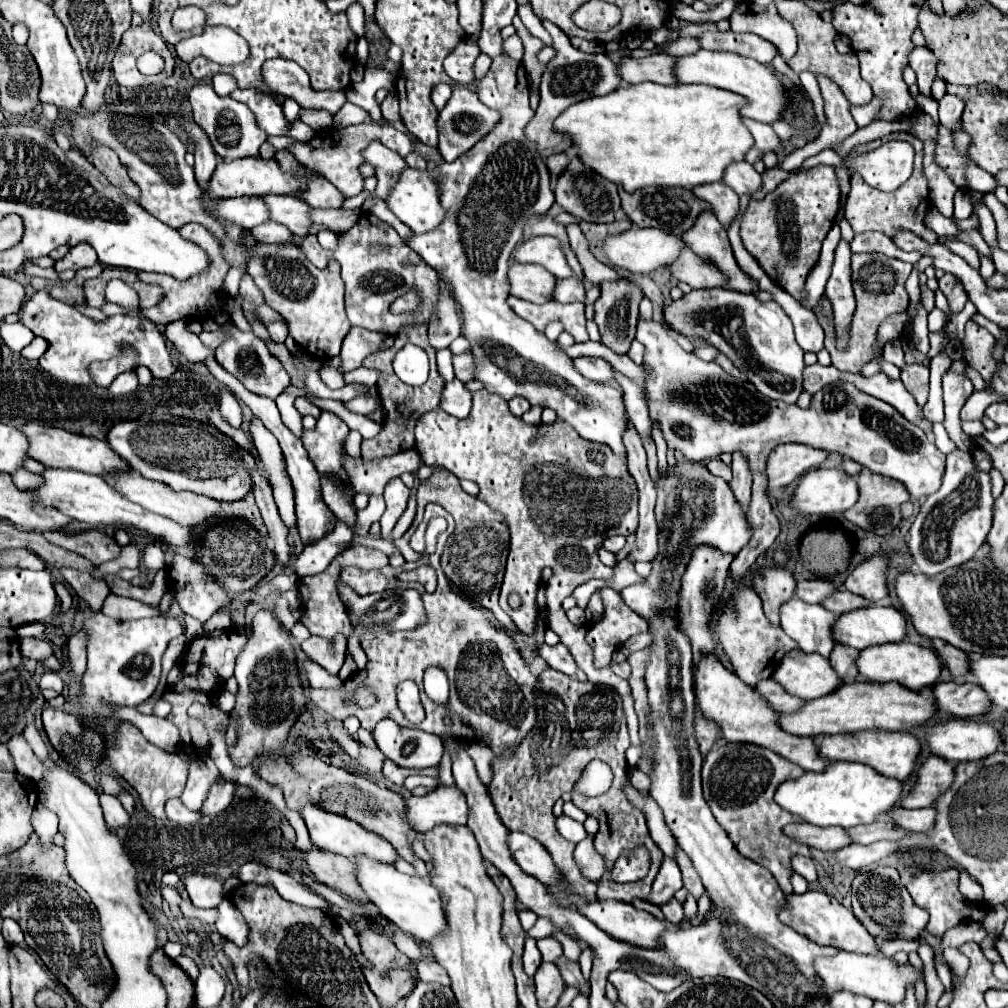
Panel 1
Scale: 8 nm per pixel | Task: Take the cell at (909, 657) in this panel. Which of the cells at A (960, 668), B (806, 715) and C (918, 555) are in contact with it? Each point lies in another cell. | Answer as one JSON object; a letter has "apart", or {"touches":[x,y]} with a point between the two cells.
{"A":{"touches":[937,655]},"B":{"touches":[895,682]},"C":"apart"}

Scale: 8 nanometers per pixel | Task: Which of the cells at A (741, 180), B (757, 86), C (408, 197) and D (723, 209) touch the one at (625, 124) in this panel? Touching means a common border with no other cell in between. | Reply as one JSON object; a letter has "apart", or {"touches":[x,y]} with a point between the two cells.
{"A":{"touches":[727,165]},"B":{"touches":[722,89]},"C":"apart","D":{"touches":[706,183]}}

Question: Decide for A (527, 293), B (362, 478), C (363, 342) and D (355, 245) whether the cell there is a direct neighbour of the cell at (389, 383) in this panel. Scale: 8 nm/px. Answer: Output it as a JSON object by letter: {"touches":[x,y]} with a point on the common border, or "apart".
{"A":"apart","B":{"touches":[387,455]},"C":{"touches":[368,356]},"D":{"touches":[411,326]}}

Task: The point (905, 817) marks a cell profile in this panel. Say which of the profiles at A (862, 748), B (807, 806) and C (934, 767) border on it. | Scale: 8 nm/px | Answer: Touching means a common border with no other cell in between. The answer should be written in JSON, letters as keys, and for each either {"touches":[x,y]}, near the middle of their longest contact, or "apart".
{"A":"apart","B":{"touches":[891,809]},"C":{"touches":[913,808]}}

